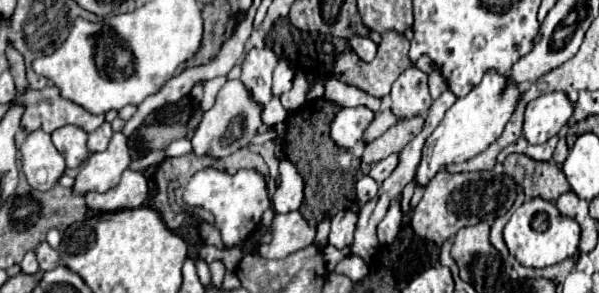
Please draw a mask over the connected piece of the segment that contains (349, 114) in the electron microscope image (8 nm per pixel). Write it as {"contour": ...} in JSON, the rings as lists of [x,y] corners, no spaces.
{"contour":[[[343,107],[335,113],[331,121],[331,139],[337,147],[353,149],[359,141],[369,123],[373,121],[373,111],[367,107]]]}

